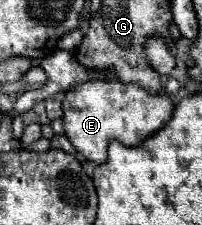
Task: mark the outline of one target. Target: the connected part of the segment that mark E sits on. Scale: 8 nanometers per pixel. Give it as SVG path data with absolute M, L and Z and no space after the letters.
M95 79L79 83L65 93L61 107L65 135L85 159L95 163L103 163L107 159L107 145L113 139L119 139L127 145L139 145L143 139L163 127L173 113L173 103L169 95L151 95L139 85L123 83L119 79Z

